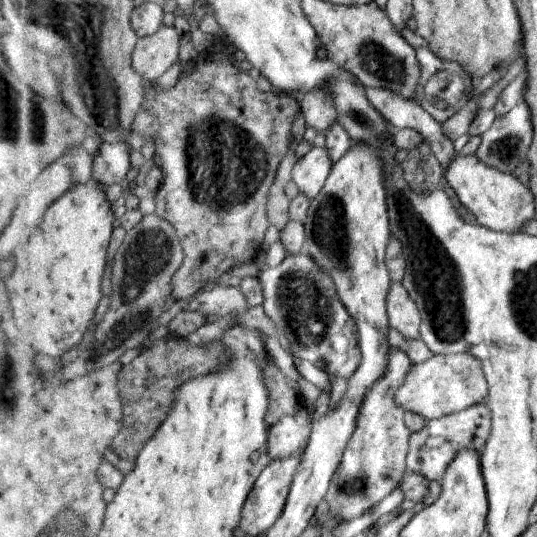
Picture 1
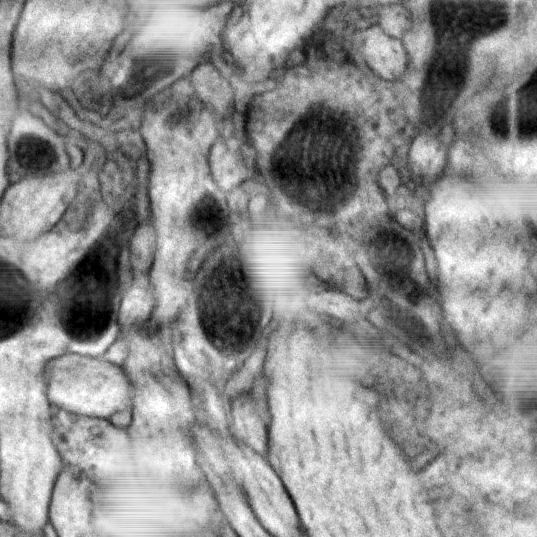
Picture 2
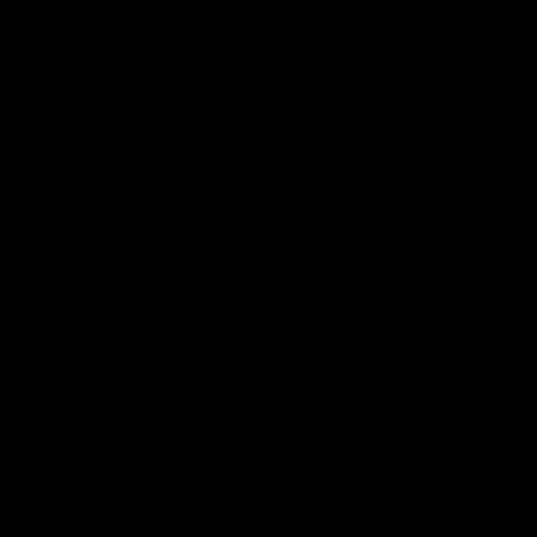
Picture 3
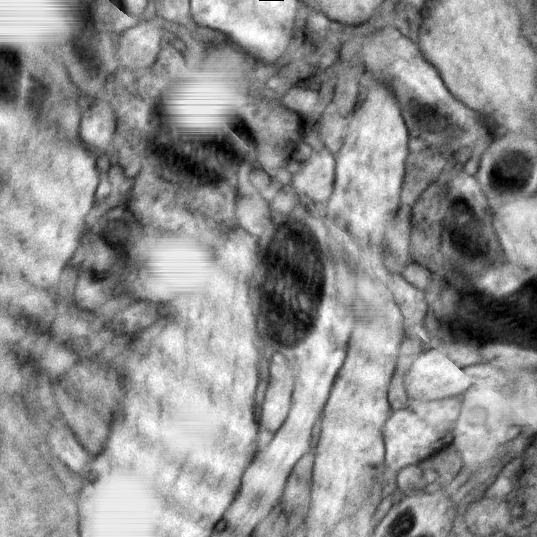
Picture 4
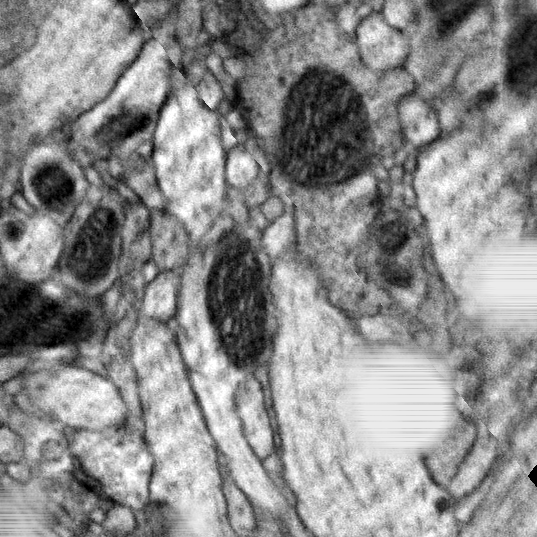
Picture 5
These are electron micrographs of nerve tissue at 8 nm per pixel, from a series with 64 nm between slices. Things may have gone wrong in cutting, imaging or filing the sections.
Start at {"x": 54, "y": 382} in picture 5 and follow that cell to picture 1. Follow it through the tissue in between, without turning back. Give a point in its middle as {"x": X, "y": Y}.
{"x": 441, "y": 386}

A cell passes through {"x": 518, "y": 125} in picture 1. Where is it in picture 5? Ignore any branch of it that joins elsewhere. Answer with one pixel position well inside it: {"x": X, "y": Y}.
{"x": 53, "y": 184}

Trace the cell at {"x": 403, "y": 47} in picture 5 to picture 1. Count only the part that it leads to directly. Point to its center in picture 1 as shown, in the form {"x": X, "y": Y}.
{"x": 154, "y": 55}

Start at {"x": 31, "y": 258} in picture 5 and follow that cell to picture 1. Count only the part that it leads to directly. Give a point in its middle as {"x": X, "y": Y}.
{"x": 501, "y": 202}

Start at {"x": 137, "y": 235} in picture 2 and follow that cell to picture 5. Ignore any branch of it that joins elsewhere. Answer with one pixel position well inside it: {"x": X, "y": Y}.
{"x": 170, "y": 250}

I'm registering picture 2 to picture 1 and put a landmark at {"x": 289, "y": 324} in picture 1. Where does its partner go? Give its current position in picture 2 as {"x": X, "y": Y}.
{"x": 247, "y": 324}

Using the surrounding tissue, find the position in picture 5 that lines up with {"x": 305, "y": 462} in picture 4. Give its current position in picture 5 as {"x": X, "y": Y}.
{"x": 233, "y": 493}

